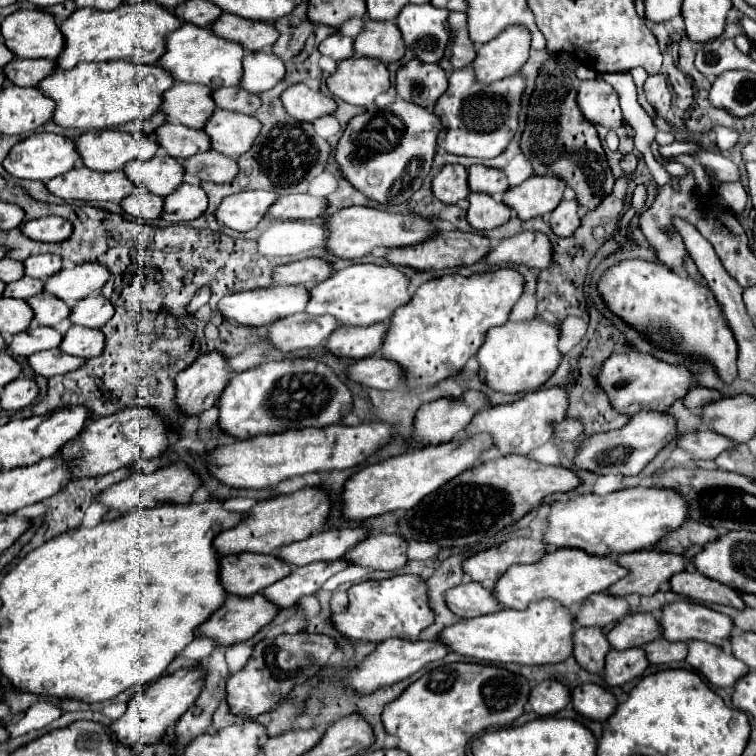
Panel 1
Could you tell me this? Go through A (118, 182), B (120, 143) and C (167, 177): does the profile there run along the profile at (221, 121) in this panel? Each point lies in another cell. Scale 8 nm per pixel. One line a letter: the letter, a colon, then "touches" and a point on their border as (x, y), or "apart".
A: apart
B: apart
C: apart

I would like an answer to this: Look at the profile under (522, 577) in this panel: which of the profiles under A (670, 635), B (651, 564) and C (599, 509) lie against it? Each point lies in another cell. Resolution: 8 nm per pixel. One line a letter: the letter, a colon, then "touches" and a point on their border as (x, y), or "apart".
A: apart
B: touches (620, 578)
C: touches (582, 550)

